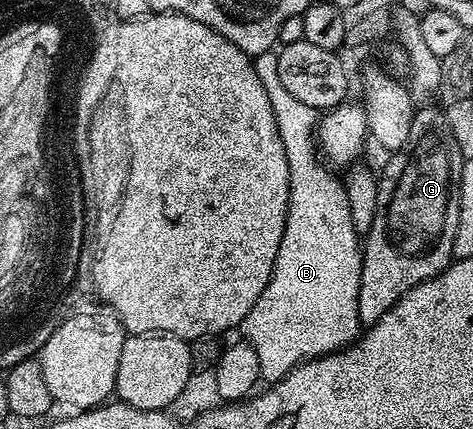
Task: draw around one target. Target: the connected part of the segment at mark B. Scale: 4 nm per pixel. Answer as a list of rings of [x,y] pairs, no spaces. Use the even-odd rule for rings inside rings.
[[[271,49],[253,56],[253,61],[256,77],[260,77],[260,85],[264,85],[268,101],[272,104],[280,141],[284,141],[284,157],[288,157],[290,178],[290,204],[272,277],[240,325],[240,331],[246,334],[243,335],[245,342],[250,343],[252,349],[256,349],[256,357],[260,357],[262,379],[272,384],[279,383],[293,367],[309,359],[331,355],[333,351],[349,347],[357,340],[360,334],[358,290],[362,284],[362,247],[360,236],[352,225],[352,213],[343,180],[333,175],[334,171],[324,162],[316,142],[320,112],[312,105],[304,105],[304,101],[299,101],[281,83],[277,50]]]

